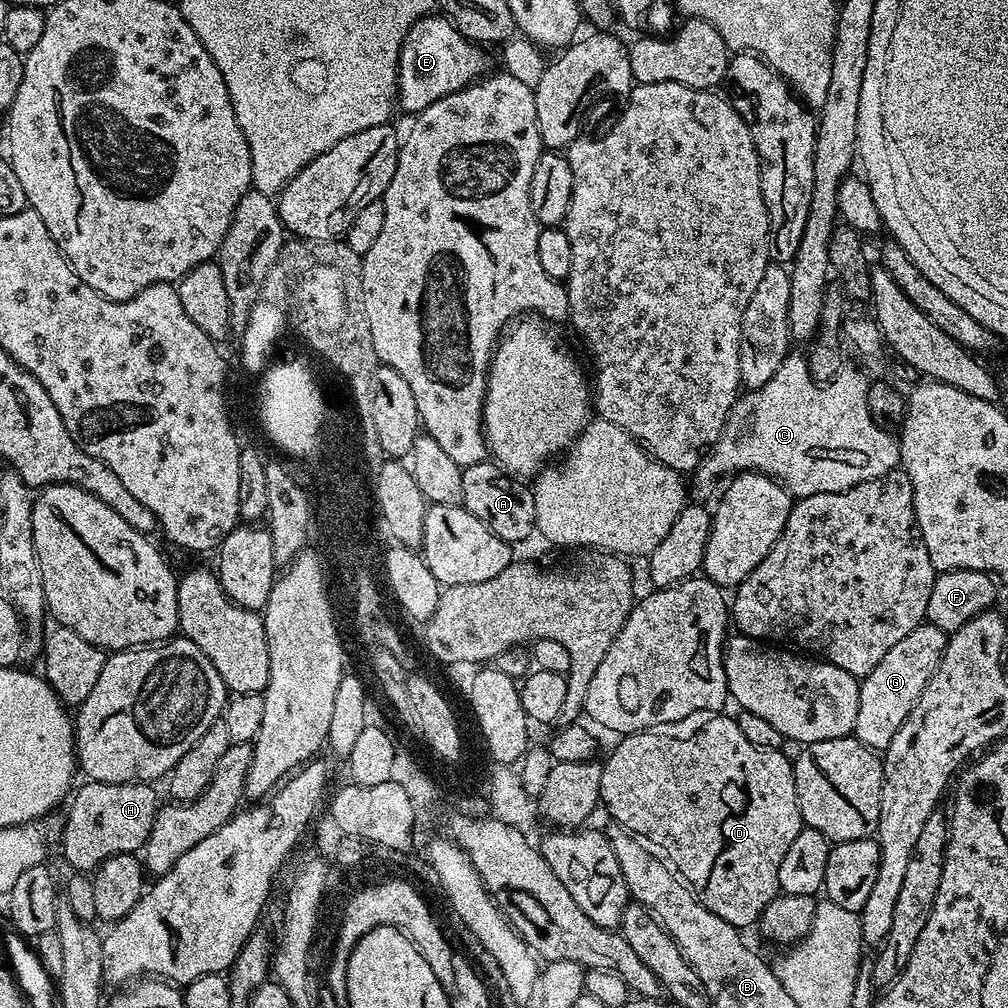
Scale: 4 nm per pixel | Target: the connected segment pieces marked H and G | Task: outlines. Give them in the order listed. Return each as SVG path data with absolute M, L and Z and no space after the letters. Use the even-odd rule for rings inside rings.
M88 780L71 793L68 821L64 824L64 856L69 869L91 873L103 860L118 854L139 853L154 824L158 799L151 783L111 784Z
M925 622L910 630L910 634L906 634L898 646L890 646L890 650L886 650L886 658L882 658L882 662L878 662L878 666L874 666L874 670L870 670L870 674L859 681L858 716L852 728L856 739L873 750L883 750L890 746L894 734L898 734L902 722L906 722L912 713L912 707L940 665L948 638L949 633Z

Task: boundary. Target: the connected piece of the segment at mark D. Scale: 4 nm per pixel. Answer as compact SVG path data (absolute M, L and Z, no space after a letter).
M712 714L708 720L696 732L696 740L679 740L676 736L663 736L663 731L649 730L647 732L634 732L623 737L624 740L608 756L608 761L603 761L598 777L598 796L608 807L608 812L613 816L615 823L619 827L643 838L649 845L661 848L665 852L667 863L678 873L681 880L689 885L696 893L696 899L706 910L718 914L726 922L730 922L737 930L744 930L747 924L755 925L760 919L760 915L766 910L766 906L780 892L778 882L778 870L782 866L782 858L786 858L786 850L790 850L794 838L798 838L801 828L805 827L805 822L800 817L798 810L798 798L796 797L796 783L794 782L794 767L791 759L787 760L783 751L775 748L759 748L754 746L754 742L749 742L742 735L742 730L738 730L738 722L731 715Z

